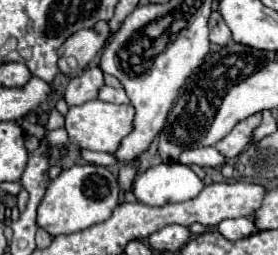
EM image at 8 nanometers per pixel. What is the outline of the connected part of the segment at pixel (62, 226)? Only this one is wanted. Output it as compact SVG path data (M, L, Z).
M73 165L71 169L61 171L61 175L55 181L51 181L37 211L37 225L49 231L51 235L61 235L61 233L69 235L83 231L111 217L113 209L117 207L117 195L119 195L117 179L111 175L107 167Z

